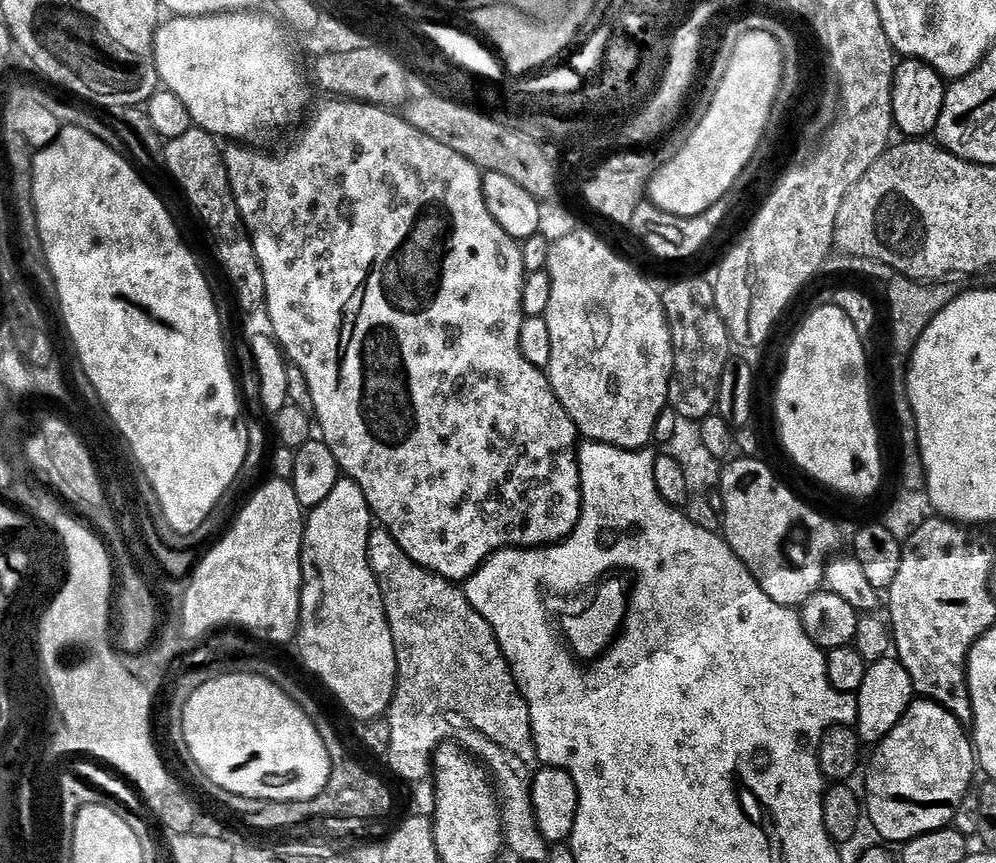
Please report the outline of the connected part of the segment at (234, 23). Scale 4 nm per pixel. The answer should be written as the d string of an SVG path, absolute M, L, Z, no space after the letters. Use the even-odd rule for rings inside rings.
M253 10L251 12L223 12L220 16L177 16L175 18L165 19L163 23L161 23L160 27L156 30L154 54L156 55L156 69L158 70L158 74L160 75L161 85L163 85L163 87L167 89L167 91L178 94L178 98L182 98L182 102L186 102L186 110L190 110L190 114L192 115L192 122L195 127L202 129L203 132L209 132L211 136L217 138L223 138L223 136L225 136L226 139L232 140L228 142L248 142L251 141L248 140L251 138L251 136L260 136L263 134L263 132L276 132L279 130L279 128L288 128L291 126L292 123L295 122L296 119L299 118L300 111L302 111L303 108L306 107L307 104L310 103L312 100L313 89L310 87L309 77L306 75L305 69L304 72L302 69L300 69L300 64L298 61L296 61L296 52L294 49L292 49L291 42L288 41L286 37L284 37L285 29L282 27L281 21L276 18L275 20L271 20L270 17L263 16L262 13L263 11Z

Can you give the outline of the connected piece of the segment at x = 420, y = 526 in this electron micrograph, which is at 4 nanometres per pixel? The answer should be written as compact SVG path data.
M332 98L329 101L329 104L324 104L317 110L316 117L301 130L300 137L284 153L259 152L256 148L248 148L252 146L232 146L229 147L232 149L227 149L224 152L224 165L228 171L232 193L238 202L238 210L241 218L244 219L244 226L247 228L249 236L252 237L252 245L258 254L258 262L262 266L266 312L268 308L268 320L272 323L271 335L279 344L284 356L302 370L306 382L309 383L311 397L314 398L314 406L316 407L314 420L318 425L319 435L324 443L330 446L334 458L340 464L341 473L356 483L366 494L366 502L372 507L373 517L383 527L387 528L388 533L398 542L398 546L402 546L402 550L406 550L406 554L414 563L427 568L435 576L441 576L453 582L463 582L470 579L495 552L501 552L504 548L542 548L567 540L578 526L580 507L582 506L576 424L566 414L562 402L558 402L547 375L528 362L520 349L519 338L522 335L522 326L525 320L525 314L522 310L522 290L526 275L523 254L521 245L513 240L510 234L506 234L506 230L502 230L502 226L498 226L498 222L494 222L494 214L490 214L490 210L486 206L484 177L481 169L471 164L466 158L462 158L462 154L450 150L450 146L442 146L442 142L434 142L434 138L430 138L414 126L410 126L403 115L397 114L395 111L381 108L378 104L358 104L355 100L343 98Z

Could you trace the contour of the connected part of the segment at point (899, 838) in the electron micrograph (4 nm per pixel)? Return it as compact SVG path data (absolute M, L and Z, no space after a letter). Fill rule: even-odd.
M923 698L913 699L906 714L890 730L890 734L881 740L872 761L867 761L868 777L864 780L866 798L866 820L876 827L876 832L889 845L903 846L908 841L927 832L949 827L953 823L960 803L968 796L973 787L972 775L978 772L978 757L973 741L964 733L965 725L941 704Z

